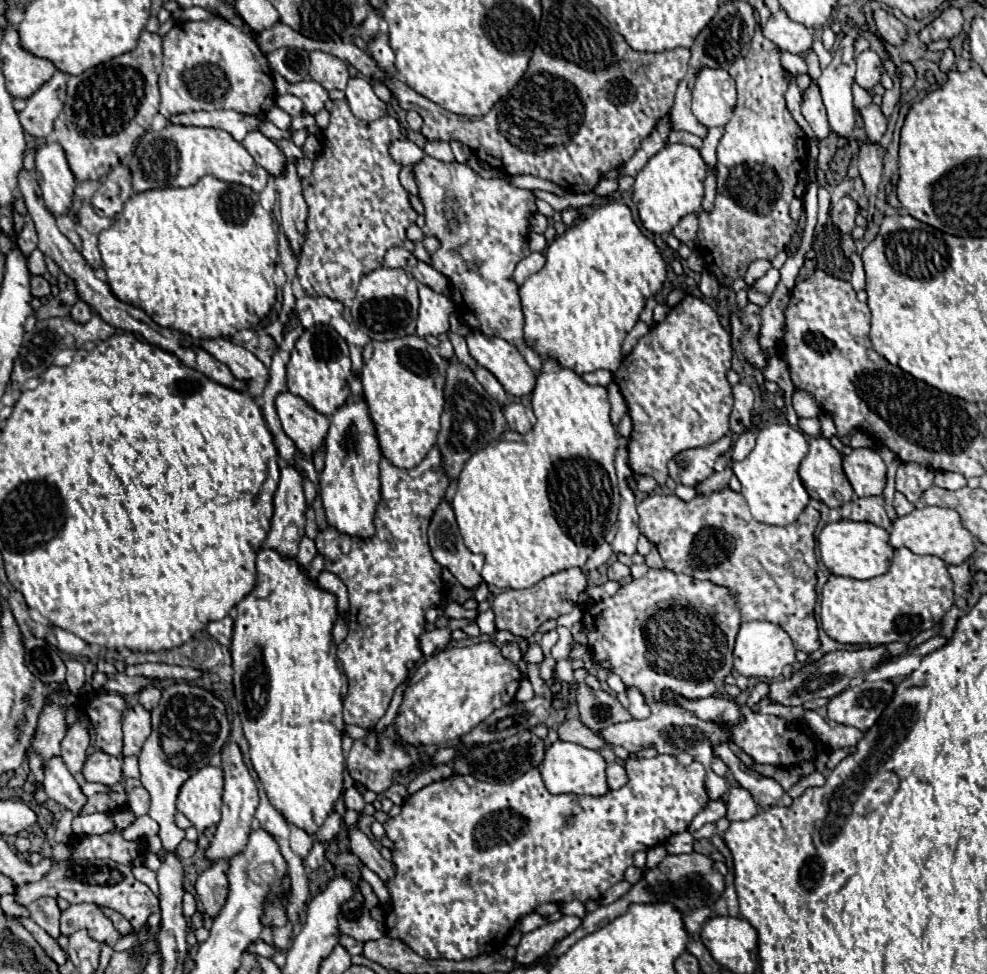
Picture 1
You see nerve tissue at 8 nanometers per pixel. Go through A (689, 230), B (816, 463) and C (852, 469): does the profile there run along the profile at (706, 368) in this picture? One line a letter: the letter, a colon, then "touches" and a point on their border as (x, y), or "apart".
A: apart
B: apart
C: apart

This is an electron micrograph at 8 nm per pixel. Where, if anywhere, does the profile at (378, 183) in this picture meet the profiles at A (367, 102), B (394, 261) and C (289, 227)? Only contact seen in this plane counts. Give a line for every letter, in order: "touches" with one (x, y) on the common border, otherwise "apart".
A: touches (359, 117)
B: touches (388, 249)
C: touches (306, 216)

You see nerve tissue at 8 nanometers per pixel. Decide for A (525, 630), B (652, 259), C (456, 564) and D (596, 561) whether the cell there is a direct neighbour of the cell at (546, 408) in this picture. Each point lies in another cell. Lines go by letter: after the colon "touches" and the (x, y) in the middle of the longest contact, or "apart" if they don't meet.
A: touches (539, 580)
B: touches (561, 364)
C: touches (465, 544)
D: touches (592, 552)

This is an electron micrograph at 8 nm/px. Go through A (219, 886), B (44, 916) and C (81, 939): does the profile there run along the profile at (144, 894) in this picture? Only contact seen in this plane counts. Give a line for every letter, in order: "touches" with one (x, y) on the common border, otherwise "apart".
A: apart
B: touches (41, 897)
C: apart

